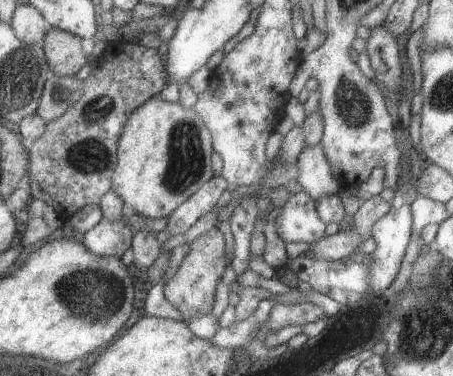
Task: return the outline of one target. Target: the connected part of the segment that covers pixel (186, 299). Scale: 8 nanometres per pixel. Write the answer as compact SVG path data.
M215 226L199 236L191 245L182 265L166 283L166 299L179 311L183 319L209 315L217 305L217 283L223 279L225 268L229 266L225 233Z

